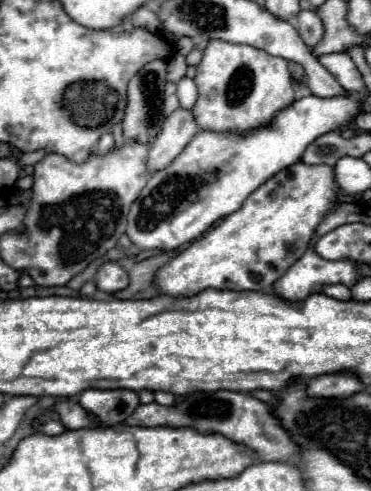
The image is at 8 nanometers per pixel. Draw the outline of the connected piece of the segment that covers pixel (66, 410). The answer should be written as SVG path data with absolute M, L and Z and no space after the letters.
M63 400L63 402L57 402L53 406L55 412L59 412L61 416L61 422L67 430L79 430L79 428L89 428L91 424L95 426L97 422L93 420L93 416L89 416L77 402L69 402L69 400Z

